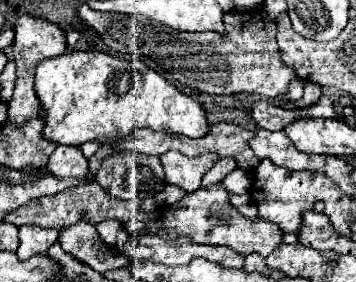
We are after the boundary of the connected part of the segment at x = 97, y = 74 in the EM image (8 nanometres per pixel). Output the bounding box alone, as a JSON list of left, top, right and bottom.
[36,52,208,146]

